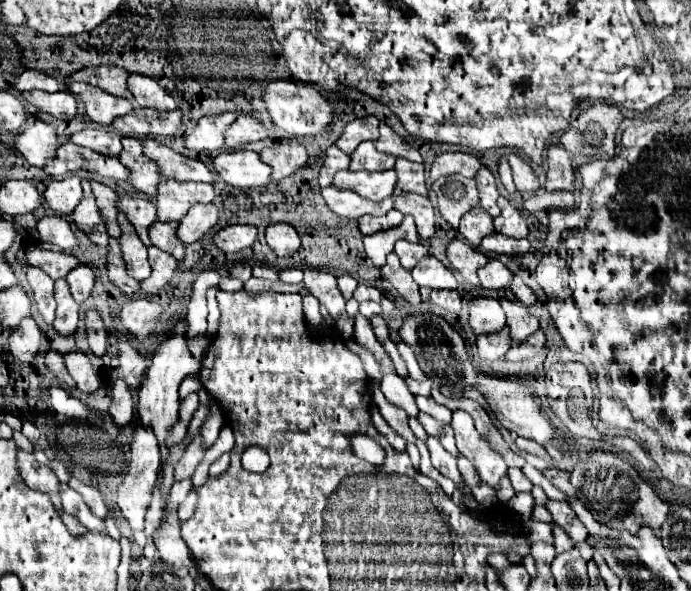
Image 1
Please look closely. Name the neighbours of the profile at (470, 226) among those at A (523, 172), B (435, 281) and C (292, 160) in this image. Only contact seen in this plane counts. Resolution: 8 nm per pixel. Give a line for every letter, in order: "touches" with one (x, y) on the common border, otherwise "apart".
A: apart
B: apart
C: apart

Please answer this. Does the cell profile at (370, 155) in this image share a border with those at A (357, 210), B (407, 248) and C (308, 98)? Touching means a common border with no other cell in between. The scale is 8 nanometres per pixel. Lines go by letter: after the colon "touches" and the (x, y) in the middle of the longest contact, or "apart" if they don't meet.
A: apart
B: apart
C: apart

